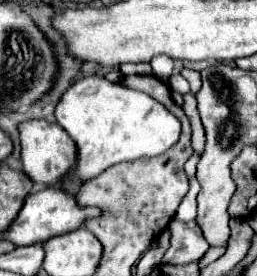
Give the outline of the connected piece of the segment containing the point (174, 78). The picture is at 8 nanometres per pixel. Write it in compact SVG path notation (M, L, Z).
M173 74L169 78L169 86L172 91L176 91L182 95L190 91L189 83L180 74Z

